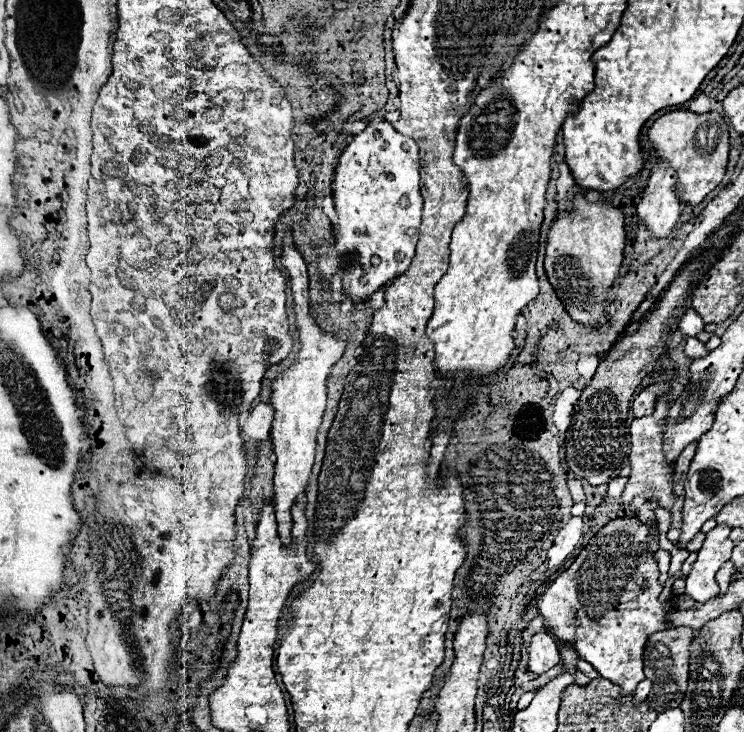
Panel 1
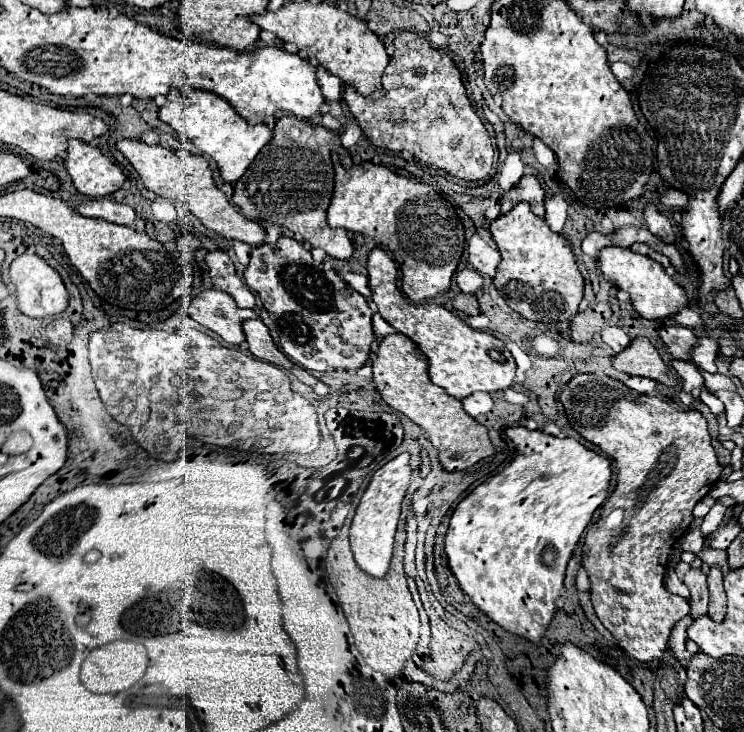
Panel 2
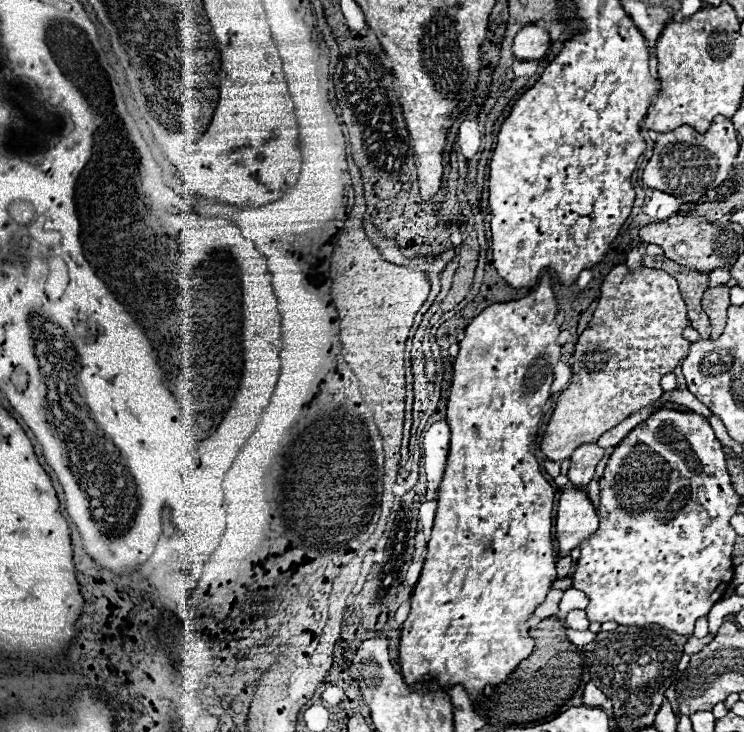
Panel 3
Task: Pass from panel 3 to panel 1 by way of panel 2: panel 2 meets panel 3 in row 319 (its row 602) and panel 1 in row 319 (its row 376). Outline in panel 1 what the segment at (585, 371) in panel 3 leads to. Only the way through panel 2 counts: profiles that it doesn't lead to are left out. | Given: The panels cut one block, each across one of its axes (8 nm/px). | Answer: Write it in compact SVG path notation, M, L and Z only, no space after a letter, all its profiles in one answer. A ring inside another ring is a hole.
M576 194L574 208L574 214L560 214L554 220L546 244L544 268L562 306L576 322L584 326L604 326L608 324L608 310L612 306L608 290L614 286L624 260L624 216L596 196L592 202L588 194Z

